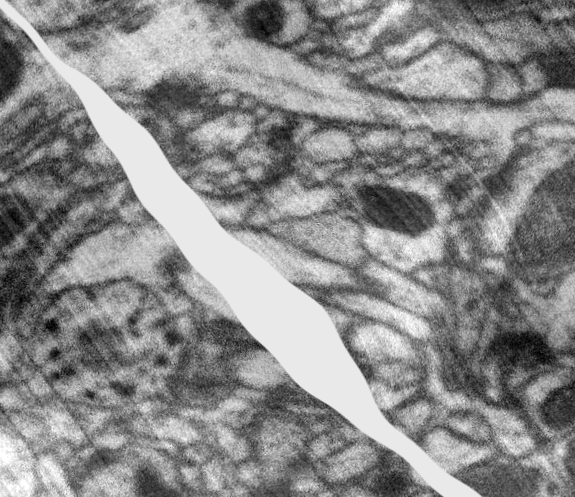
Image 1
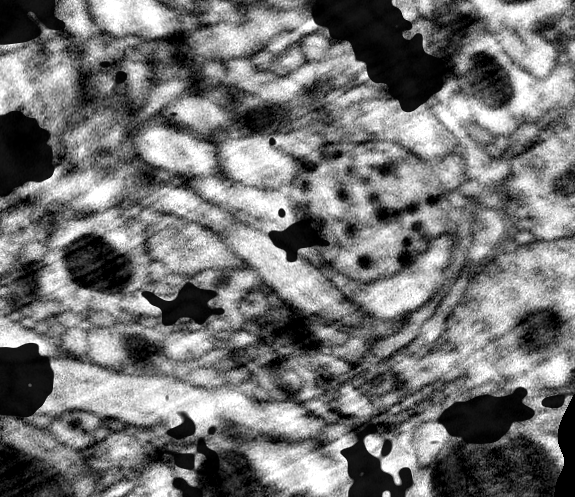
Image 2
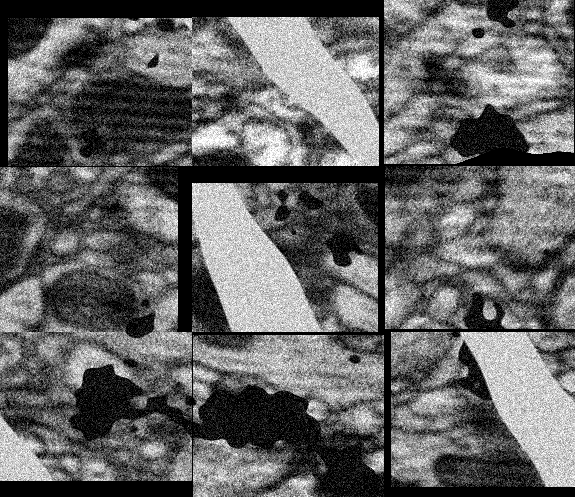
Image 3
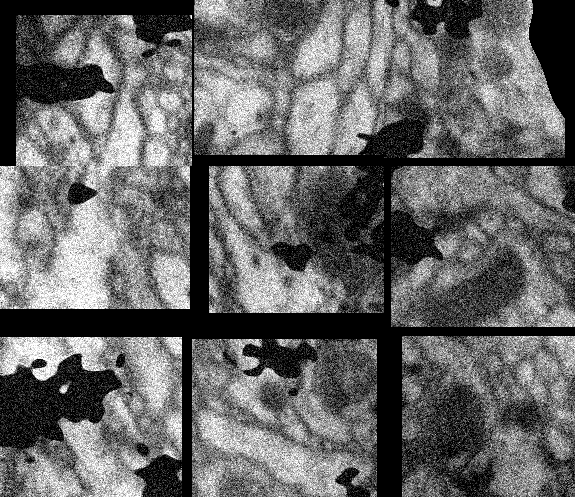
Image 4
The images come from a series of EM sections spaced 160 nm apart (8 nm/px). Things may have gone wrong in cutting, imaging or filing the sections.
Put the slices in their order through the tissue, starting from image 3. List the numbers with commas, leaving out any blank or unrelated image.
3, 4, 1, 2

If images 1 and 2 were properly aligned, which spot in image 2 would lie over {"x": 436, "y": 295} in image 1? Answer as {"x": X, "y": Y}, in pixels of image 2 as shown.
{"x": 87, "y": 183}

